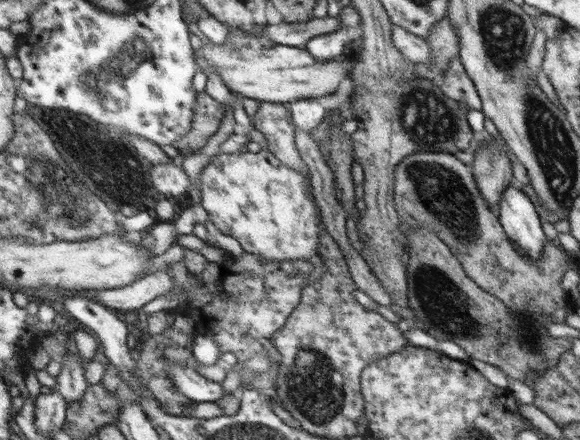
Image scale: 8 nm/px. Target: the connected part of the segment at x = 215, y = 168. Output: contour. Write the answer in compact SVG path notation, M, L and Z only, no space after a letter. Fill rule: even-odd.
M268 149L257 153L247 151L217 154L203 168L200 181L200 204L208 212L208 218L223 234L236 238L245 253L276 261L312 260L318 256L325 224L322 208L315 199L314 187L309 178L303 178L303 174L275 158Z

